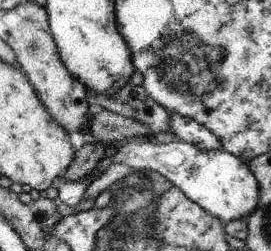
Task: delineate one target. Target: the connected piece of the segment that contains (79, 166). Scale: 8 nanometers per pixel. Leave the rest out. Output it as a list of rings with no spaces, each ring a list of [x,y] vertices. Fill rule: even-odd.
[[[94,140],[90,142],[86,141],[76,151],[76,157],[72,160],[70,167],[63,173],[63,180],[72,183],[83,180],[104,159],[106,155],[104,148],[105,145],[100,142],[97,143]]]

